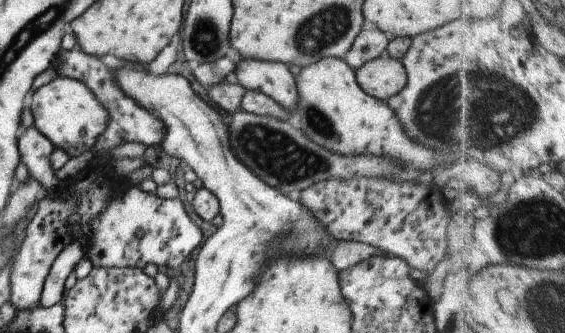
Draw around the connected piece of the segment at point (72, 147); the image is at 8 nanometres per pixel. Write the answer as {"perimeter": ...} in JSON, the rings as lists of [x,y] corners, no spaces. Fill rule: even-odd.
{"perimeter":[[[61,75],[31,93],[27,107],[33,114],[33,126],[42,132],[54,146],[65,150],[71,158],[93,151],[95,142],[99,140],[99,136],[103,136],[111,120],[107,108],[97,100],[86,84]]]}

